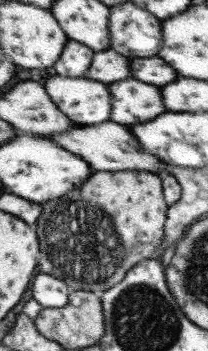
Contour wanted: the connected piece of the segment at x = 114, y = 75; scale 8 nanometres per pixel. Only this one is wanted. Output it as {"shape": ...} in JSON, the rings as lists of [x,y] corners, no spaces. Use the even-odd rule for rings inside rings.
{"shape":[[[111,48],[96,52],[93,66],[87,72],[87,79],[102,81],[109,86],[115,82],[133,79],[130,60],[131,57],[123,56]]]}

